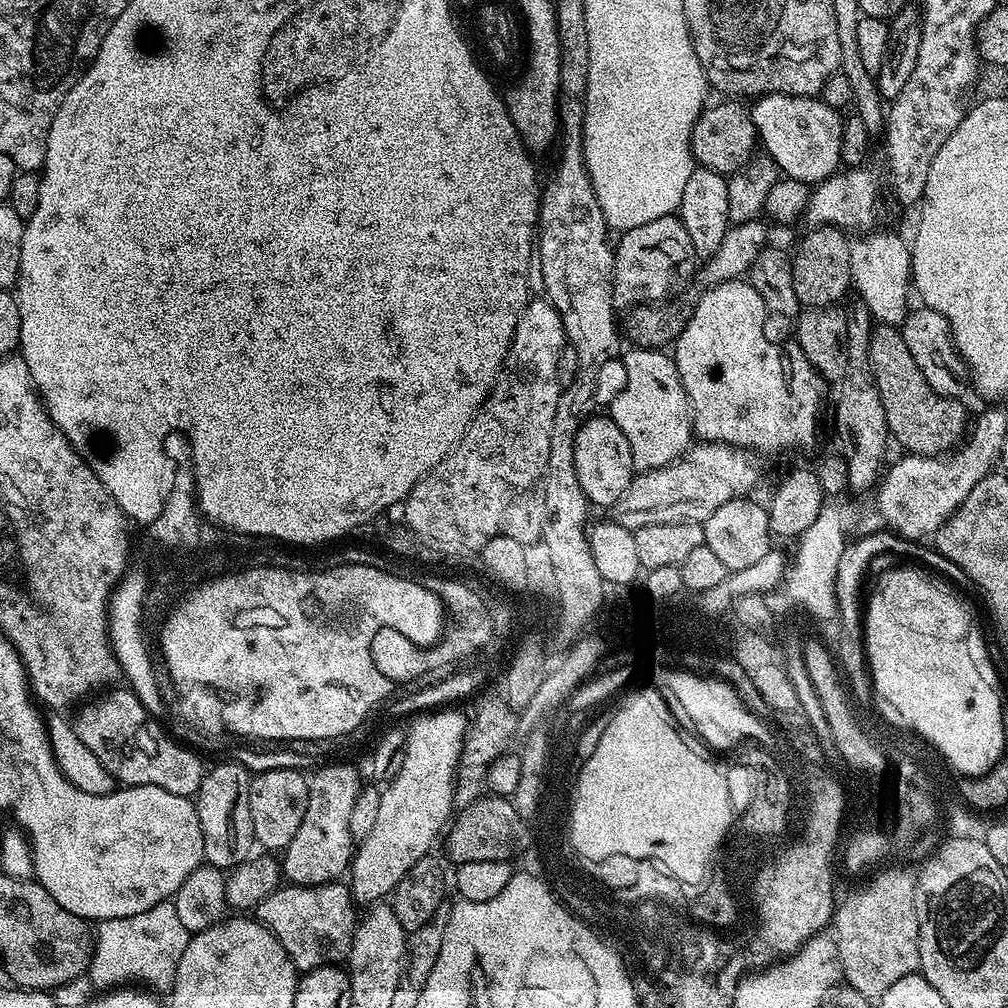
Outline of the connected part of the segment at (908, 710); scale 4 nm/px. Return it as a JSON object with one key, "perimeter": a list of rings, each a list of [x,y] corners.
{"perimeter":[[[923,567],[916,568],[892,568],[889,572],[884,572],[876,580],[876,585],[872,588],[872,593],[866,596],[866,607],[862,612],[862,644],[866,649],[866,664],[870,669],[870,683],[873,689],[883,693],[886,700],[891,700],[891,705],[898,710],[898,715],[919,728],[925,736],[935,740],[944,750],[941,753],[943,763],[953,772],[961,772],[964,778],[971,778],[983,775],[999,762],[1000,758],[1005,755],[1004,749],[1004,704],[1000,701],[1000,692],[996,689],[996,664],[993,657],[984,660],[984,653],[980,652],[980,660],[976,660],[976,644],[981,640],[976,640],[976,632],[973,631],[977,626],[977,621],[968,624],[968,615],[973,612],[970,604],[963,600],[961,593],[953,588],[947,580],[939,579],[935,572]]]}

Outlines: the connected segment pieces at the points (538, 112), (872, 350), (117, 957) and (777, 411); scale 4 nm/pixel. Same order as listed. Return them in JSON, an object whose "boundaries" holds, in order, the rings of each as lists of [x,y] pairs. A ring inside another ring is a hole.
{"boundaries":[[[[524,20],[528,24],[528,36],[532,36],[532,64],[528,64],[528,76],[520,88],[514,84],[507,89],[503,97],[510,118],[524,142],[524,147],[533,153],[543,148],[553,147],[558,136],[556,111],[552,108],[552,96],[558,96],[556,85],[556,32],[552,32],[552,20]]],[[[877,323],[872,336],[867,337],[870,370],[878,386],[878,398],[882,398],[882,410],[886,410],[888,435],[913,456],[942,456],[952,451],[965,439],[970,424],[970,412],[963,408],[959,399],[938,394],[922,378],[918,362],[906,347],[899,327]]],[[[164,901],[126,918],[99,921],[94,930],[92,960],[88,971],[93,987],[110,990],[144,982],[146,984],[143,985],[157,993],[169,993],[190,936],[171,901]]],[[[747,279],[727,280],[721,284],[705,287],[703,291],[700,301],[693,306],[688,320],[686,316],[678,335],[675,337],[675,340],[677,339],[676,352],[674,351],[676,369],[680,375],[682,386],[686,390],[688,404],[692,407],[693,433],[701,441],[729,444],[730,447],[744,448],[755,454],[763,454],[762,452],[788,452],[791,448],[810,447],[816,440],[816,431],[820,428],[820,411],[824,408],[824,387],[826,387],[824,377],[817,372],[816,367],[806,358],[806,354],[802,354],[799,344],[795,342],[771,344],[768,341],[768,336],[764,333],[764,320],[766,321],[764,303],[758,294],[758,290],[754,290],[754,286],[748,283]]]]}

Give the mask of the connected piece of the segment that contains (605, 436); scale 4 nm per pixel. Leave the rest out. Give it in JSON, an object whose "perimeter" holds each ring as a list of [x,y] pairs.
{"perimeter":[[[589,415],[574,438],[574,471],[578,474],[578,483],[582,486],[582,494],[586,494],[589,505],[596,504],[604,510],[611,509],[622,494],[626,494],[626,486],[630,486],[634,475],[630,442],[626,442],[626,434],[618,430],[611,415]]]}

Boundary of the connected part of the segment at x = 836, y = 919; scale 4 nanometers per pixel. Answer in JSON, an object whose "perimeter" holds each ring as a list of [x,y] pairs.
{"perimeter":[[[888,866],[885,872],[880,872],[869,884],[856,888],[844,901],[837,903],[831,919],[831,927],[836,927],[834,939],[840,970],[845,985],[867,1000],[875,1001],[898,978],[906,978],[920,971],[920,931],[918,930],[918,910],[916,909],[916,876],[908,873],[904,866]]]}

